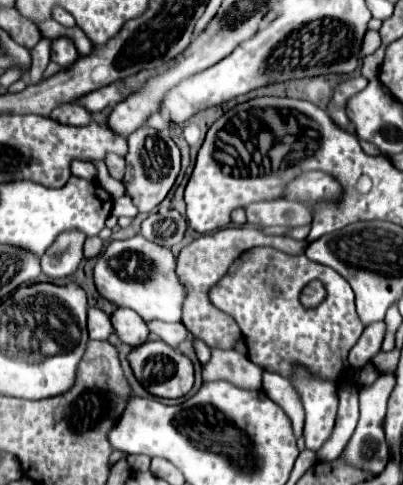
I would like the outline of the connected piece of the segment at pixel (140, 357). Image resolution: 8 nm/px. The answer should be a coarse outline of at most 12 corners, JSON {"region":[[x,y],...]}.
{"region":[[163,340],[129,354],[133,374],[153,396],[193,388],[193,362]]}

